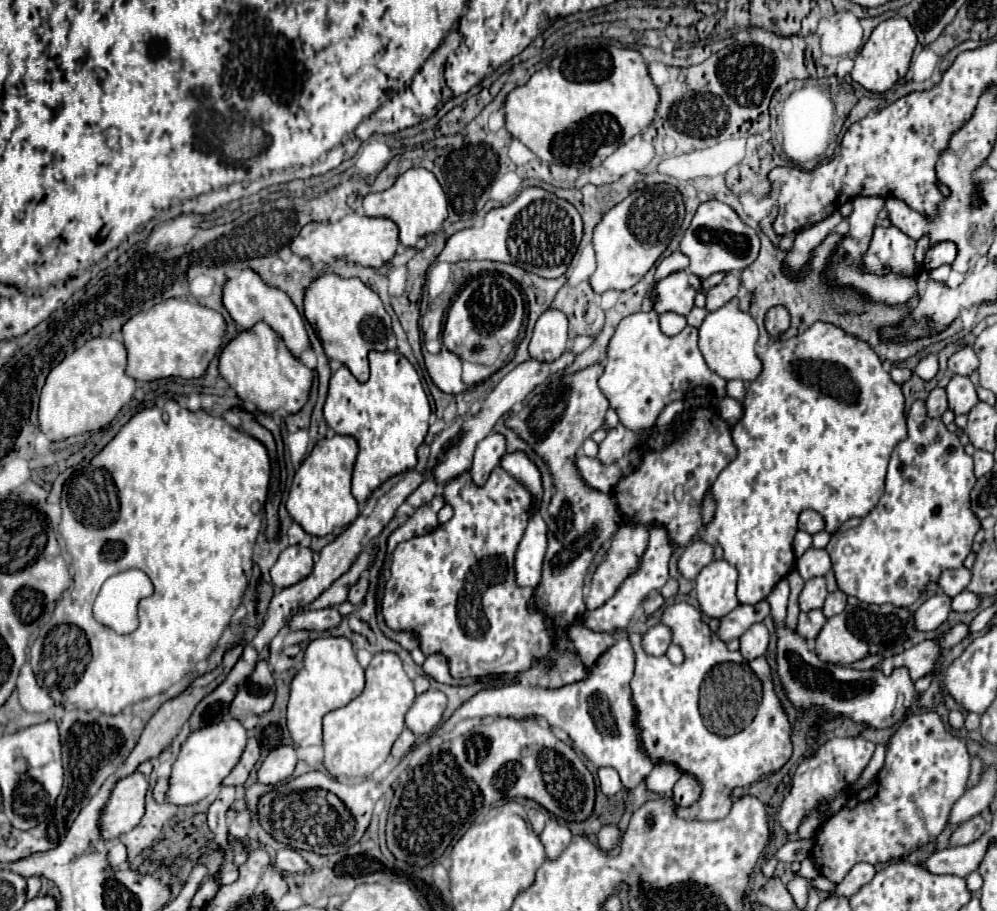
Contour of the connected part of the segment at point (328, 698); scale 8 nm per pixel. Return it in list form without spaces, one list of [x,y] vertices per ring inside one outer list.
[[[318,638],[304,654],[304,666],[290,686],[288,730],[294,746],[322,744],[322,718],[352,702],[364,690],[364,668],[358,664],[354,646],[346,638]]]

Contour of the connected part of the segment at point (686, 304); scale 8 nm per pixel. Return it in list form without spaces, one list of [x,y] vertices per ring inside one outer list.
[[[674,272],[660,280],[652,292],[656,312],[676,312],[688,316],[700,290],[700,278],[690,272]]]

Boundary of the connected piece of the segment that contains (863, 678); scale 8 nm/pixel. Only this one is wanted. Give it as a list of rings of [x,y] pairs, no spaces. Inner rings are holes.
[[[784,578],[774,586],[768,600],[772,606],[772,618],[776,620],[778,626],[778,650],[776,650],[778,674],[782,678],[790,702],[798,708],[810,708],[818,704],[824,708],[824,712],[844,714],[854,722],[866,722],[874,728],[892,728],[894,724],[898,724],[904,718],[910,704],[914,702],[914,682],[910,680],[908,670],[896,668],[890,676],[884,676],[880,668],[852,670],[848,666],[834,666],[822,662],[810,650],[810,646],[802,636],[798,636],[794,630],[788,630],[784,626],[788,594],[790,588],[788,588],[788,580]]]

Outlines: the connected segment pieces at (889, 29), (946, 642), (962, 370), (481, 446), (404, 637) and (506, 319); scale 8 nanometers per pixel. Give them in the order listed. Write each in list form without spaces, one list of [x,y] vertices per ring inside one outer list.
[[[894,16],[894,18],[884,20],[882,24],[876,26],[872,36],[864,44],[864,48],[858,52],[858,56],[854,60],[854,70],[850,74],[852,80],[874,94],[882,94],[882,92],[890,90],[908,72],[910,58],[912,58],[916,44],[918,44],[918,40],[916,40],[914,30],[910,28],[910,22],[906,18]]]
[[[956,624],[954,628],[950,628],[950,630],[946,630],[946,632],[940,632],[940,634],[936,636],[936,640],[938,640],[944,648],[952,648],[952,646],[956,646],[958,642],[962,642],[964,638],[968,638],[968,634],[970,634],[968,624]]]
[[[962,348],[960,352],[956,352],[950,360],[948,360],[948,370],[952,374],[960,374],[960,376],[970,376],[974,370],[978,368],[978,358],[974,354],[972,348]]]
[[[492,432],[490,436],[486,436],[486,440],[478,442],[478,448],[474,452],[472,470],[470,470],[470,476],[476,486],[486,484],[490,472],[500,464],[504,454],[506,454],[506,442],[502,434]]]
[[[380,620],[380,628],[382,628],[382,632],[384,632],[390,640],[398,642],[398,644],[400,644],[402,648],[406,648],[406,650],[414,650],[414,648],[418,646],[418,638],[416,638],[414,632],[396,632],[396,630],[388,628],[388,626],[384,624],[384,620]]]
[[[502,274],[476,276],[458,292],[456,300],[448,310],[442,332],[444,346],[464,362],[492,366],[498,360],[502,348],[518,338],[522,322],[524,300],[520,290]]]

